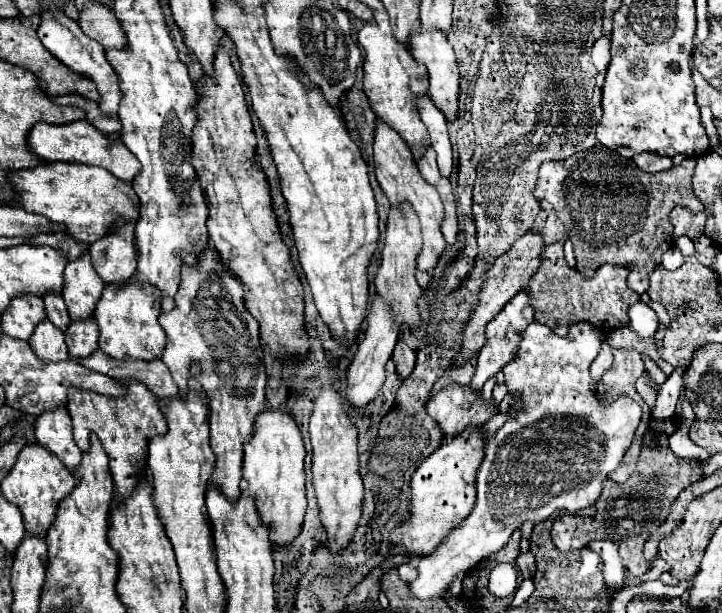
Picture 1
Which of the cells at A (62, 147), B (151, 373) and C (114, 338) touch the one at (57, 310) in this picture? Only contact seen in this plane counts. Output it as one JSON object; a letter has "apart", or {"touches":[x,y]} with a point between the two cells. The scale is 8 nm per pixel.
{"A":"apart","B":"apart","C":"apart"}

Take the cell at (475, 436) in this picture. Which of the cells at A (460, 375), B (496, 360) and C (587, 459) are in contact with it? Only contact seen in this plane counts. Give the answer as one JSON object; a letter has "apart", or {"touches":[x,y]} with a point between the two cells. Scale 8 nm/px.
{"A":"apart","B":"apart","C":{"touches":[470,510]}}

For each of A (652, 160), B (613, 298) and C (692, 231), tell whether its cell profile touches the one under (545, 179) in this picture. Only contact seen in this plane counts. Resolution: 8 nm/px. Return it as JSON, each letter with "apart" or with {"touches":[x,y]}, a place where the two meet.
{"A":{"touches":[648,172]},"B":{"touches":[604,264]},"C":{"touches":[674,208]}}

